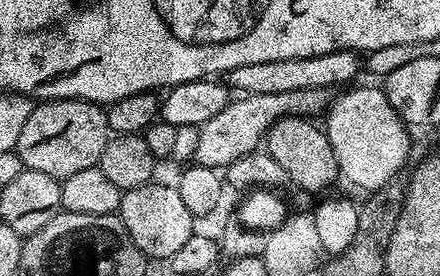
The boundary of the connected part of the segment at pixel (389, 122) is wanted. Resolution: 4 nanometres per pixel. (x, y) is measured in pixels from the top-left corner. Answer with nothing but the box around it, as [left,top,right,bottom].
[325,85,412,193]

